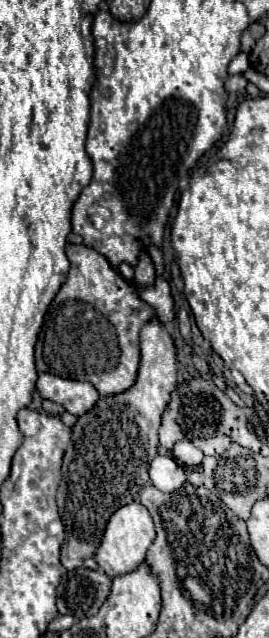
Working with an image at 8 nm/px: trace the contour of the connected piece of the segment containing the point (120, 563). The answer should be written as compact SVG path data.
M131 501L129 505L123 505L121 509L117 509L117 513L113 513L113 517L109 517L109 525L105 527L101 545L97 547L95 561L97 561L99 569L103 569L111 579L115 575L129 573L139 563L145 561L145 553L147 553L149 545L153 543L153 539L155 539L155 527L153 527L153 519L151 519L149 511L139 501Z

